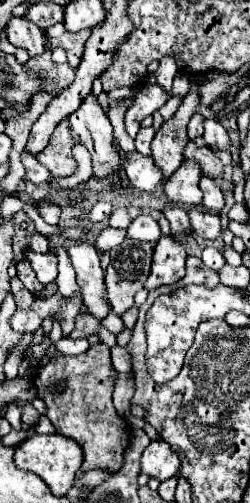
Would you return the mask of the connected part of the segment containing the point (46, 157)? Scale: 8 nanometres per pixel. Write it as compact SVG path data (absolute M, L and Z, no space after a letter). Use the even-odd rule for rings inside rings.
M61 121L57 125L57 129L53 131L49 145L37 153L37 161L49 169L51 177L69 177L75 173L77 165L75 159L71 155L71 147L73 147L73 139L69 137L69 121Z

